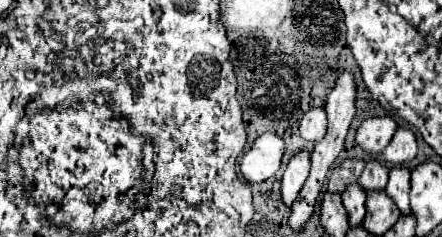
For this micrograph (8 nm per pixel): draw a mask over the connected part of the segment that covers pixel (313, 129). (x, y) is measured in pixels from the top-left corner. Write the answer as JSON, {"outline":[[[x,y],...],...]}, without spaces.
{"outline":[[[313,106],[313,108],[309,108],[309,110],[303,114],[301,122],[299,122],[299,132],[301,132],[301,136],[303,136],[307,142],[315,144],[319,138],[323,138],[325,130],[327,130],[327,114],[325,114],[323,106]]]}

